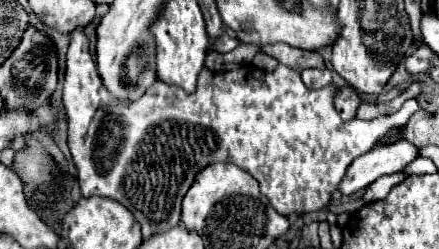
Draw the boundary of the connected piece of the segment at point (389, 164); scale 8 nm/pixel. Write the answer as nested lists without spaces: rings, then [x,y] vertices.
[[[409,141],[373,147],[369,153],[357,157],[349,165],[345,179],[341,179],[339,191],[341,195],[359,193],[379,177],[403,171],[413,159],[417,159],[417,147],[411,145]]]

